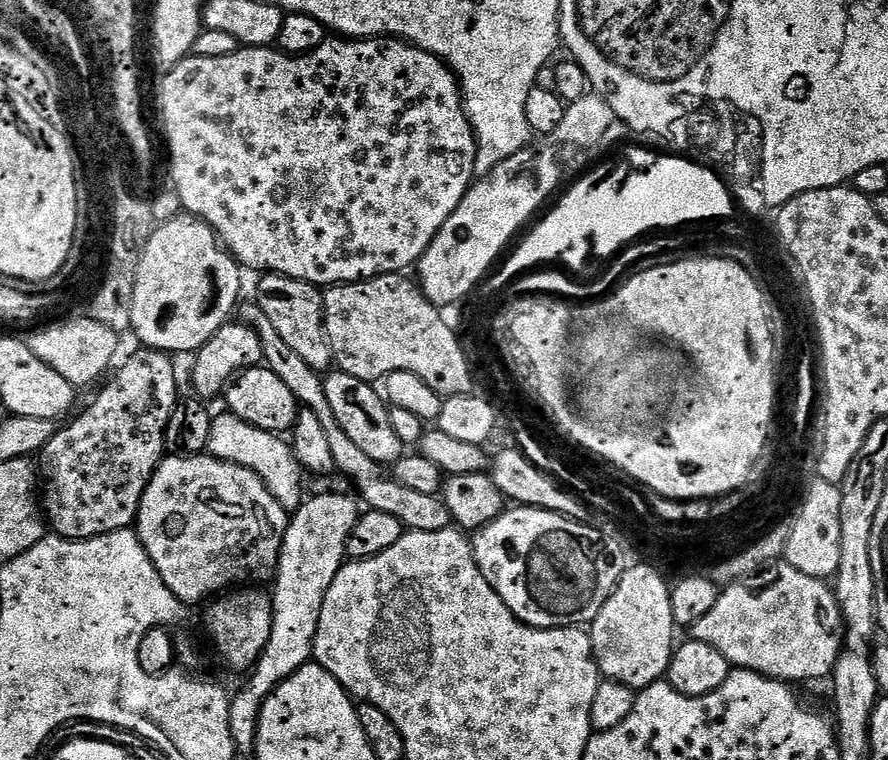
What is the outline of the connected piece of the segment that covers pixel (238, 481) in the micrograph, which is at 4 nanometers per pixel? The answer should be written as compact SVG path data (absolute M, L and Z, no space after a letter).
M168 454L157 464L142 494L134 531L162 582L181 604L191 606L237 586L260 586L263 580L271 581L276 575L289 519L290 513L270 494L254 470L211 454Z

